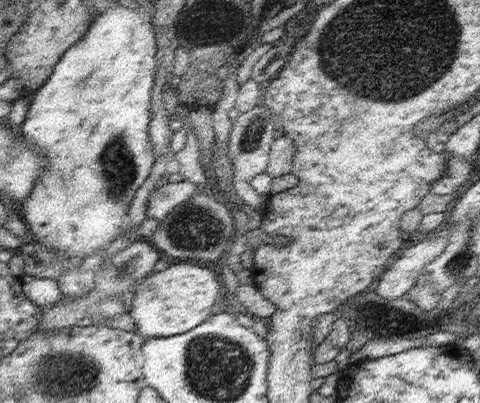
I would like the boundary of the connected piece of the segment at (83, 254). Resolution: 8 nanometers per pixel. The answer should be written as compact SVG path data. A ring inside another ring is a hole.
M136 1L138 9L130 9L128 6L122 6L118 2L114 2L108 8L104 8L100 16L92 21L87 33L76 44L68 47L62 58L54 67L49 79L33 94L28 112L26 113L23 126L20 128L22 135L26 137L26 141L33 146L39 148L39 154L48 160L44 172L38 176L40 180L36 180L35 187L28 195L21 207L20 212L24 212L22 217L30 232L34 233L34 238L55 250L60 256L68 256L75 260L84 260L91 254L96 254L99 250L104 249L106 244L111 244L117 237L122 236L122 221L124 215L127 214L134 198L134 193L148 176L150 170L154 166L155 156L152 143L149 140L148 130L151 119L151 92L155 83L156 72L156 35L153 27L153 4L142 4L142 1Z

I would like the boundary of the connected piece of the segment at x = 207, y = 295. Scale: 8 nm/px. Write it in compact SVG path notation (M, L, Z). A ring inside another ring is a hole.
M162 264L166 268L140 284L128 313L134 319L136 332L144 339L170 337L189 332L202 324L212 312L212 305L220 300L222 281L214 271L196 264Z

